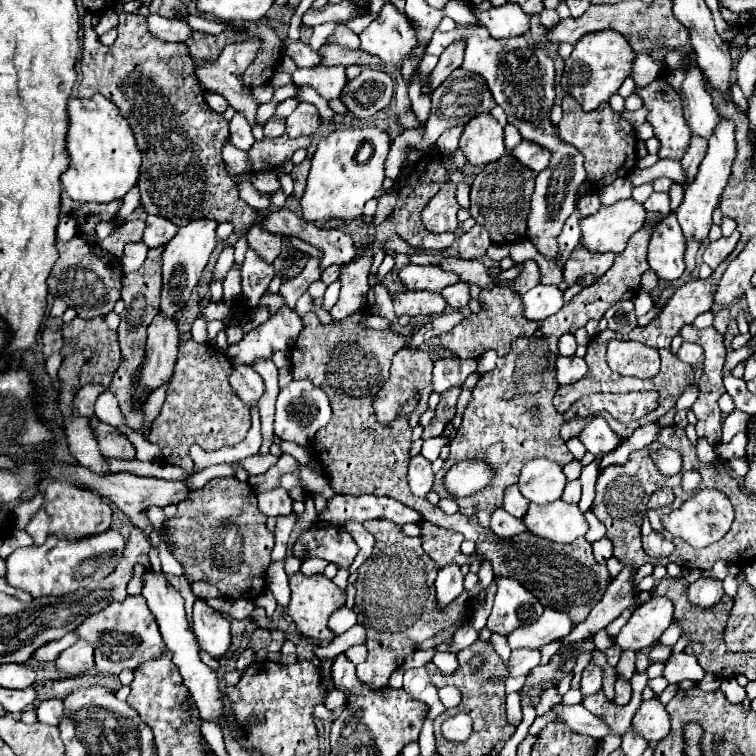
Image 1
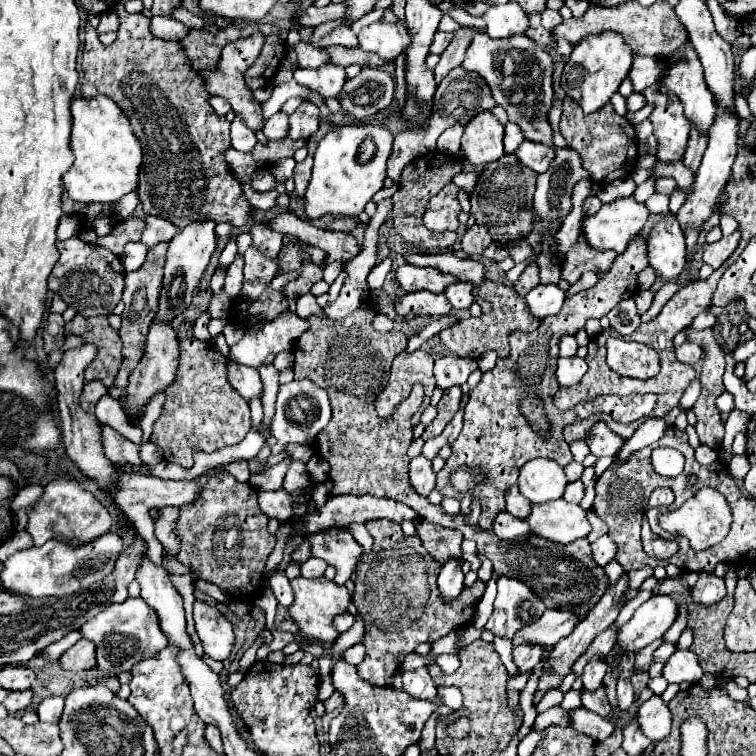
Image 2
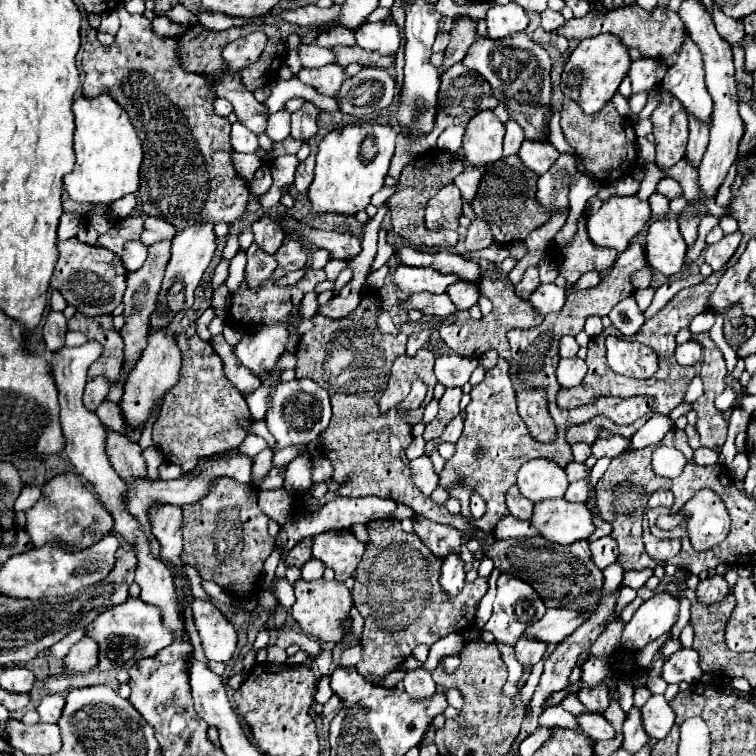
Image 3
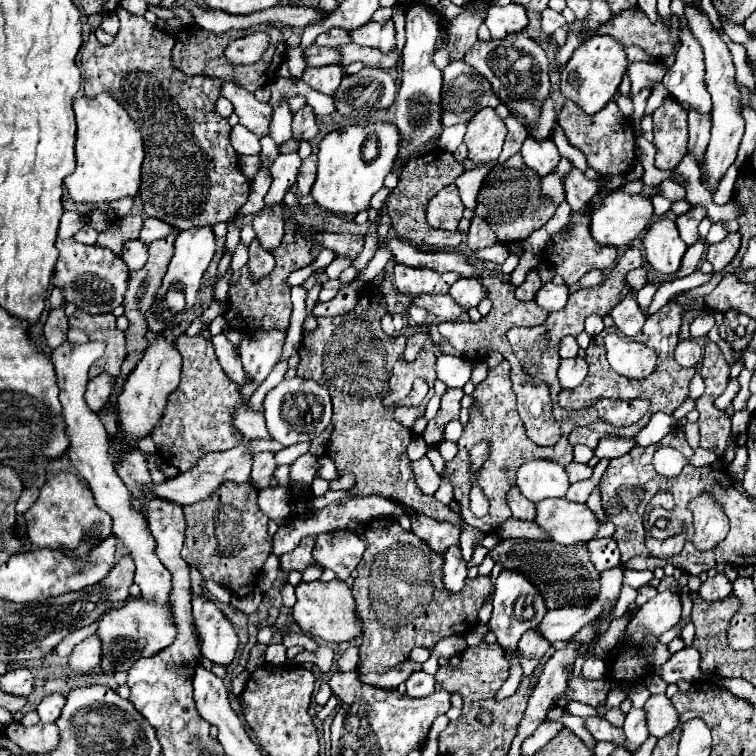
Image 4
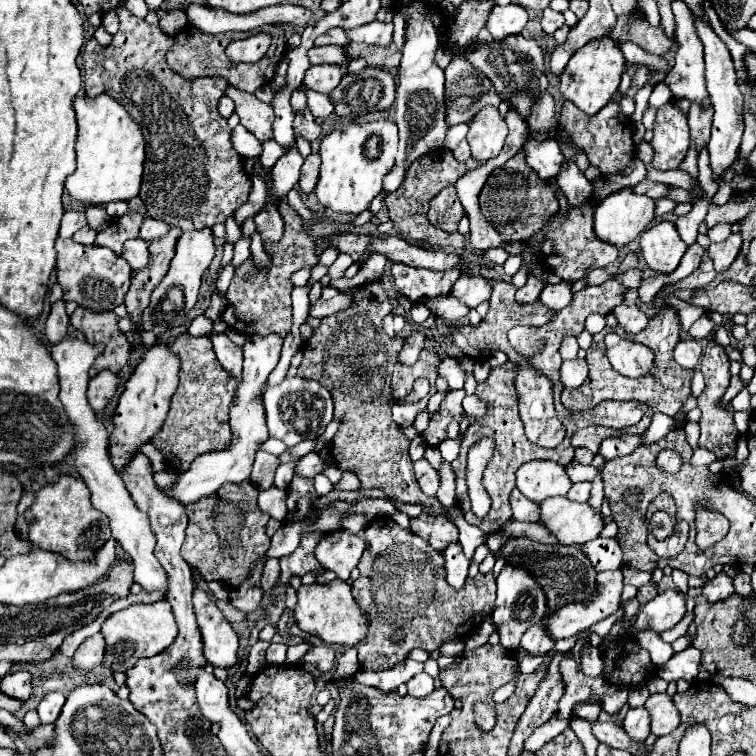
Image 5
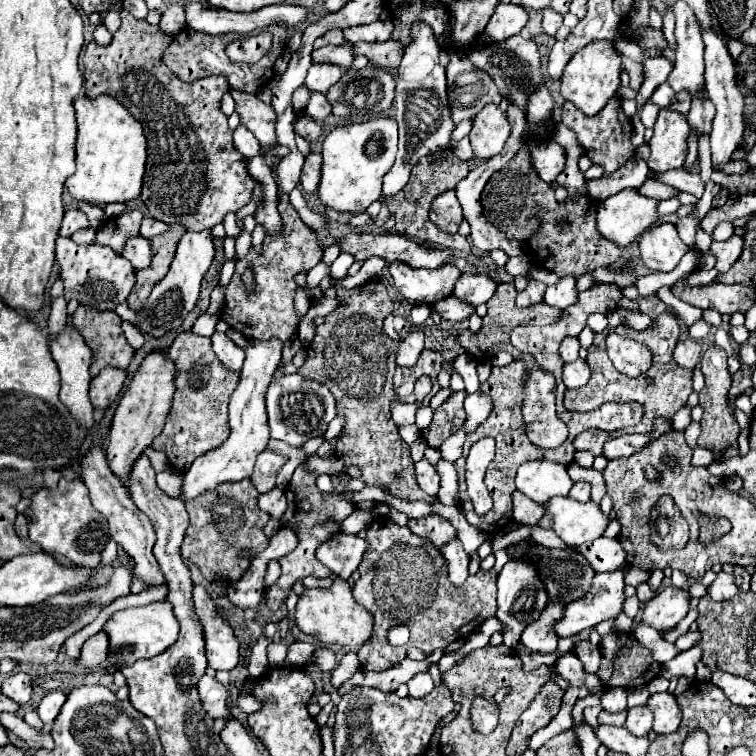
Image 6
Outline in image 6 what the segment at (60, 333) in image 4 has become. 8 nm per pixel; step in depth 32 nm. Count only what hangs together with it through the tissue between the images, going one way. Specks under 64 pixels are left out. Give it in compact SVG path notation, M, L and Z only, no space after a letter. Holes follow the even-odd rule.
M60 296L52 302L52 310L50 310L50 318L48 318L48 330L50 336L58 334L60 328L66 326L66 298Z

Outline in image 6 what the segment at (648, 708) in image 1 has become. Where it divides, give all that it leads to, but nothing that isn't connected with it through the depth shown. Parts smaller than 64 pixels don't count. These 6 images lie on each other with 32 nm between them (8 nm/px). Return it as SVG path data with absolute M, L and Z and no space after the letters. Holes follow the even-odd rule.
M670 692L652 694L648 698L648 708L654 712L654 730L656 734L672 734L678 730L682 712L676 704L676 696Z

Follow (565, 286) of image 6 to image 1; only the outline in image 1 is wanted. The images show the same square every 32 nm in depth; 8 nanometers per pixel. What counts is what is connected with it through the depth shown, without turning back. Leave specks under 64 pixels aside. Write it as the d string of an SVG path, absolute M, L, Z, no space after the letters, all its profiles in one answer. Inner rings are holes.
M538 284L530 292L522 296L526 318L534 322L542 322L544 318L556 314L562 308L562 292L558 286L544 286Z

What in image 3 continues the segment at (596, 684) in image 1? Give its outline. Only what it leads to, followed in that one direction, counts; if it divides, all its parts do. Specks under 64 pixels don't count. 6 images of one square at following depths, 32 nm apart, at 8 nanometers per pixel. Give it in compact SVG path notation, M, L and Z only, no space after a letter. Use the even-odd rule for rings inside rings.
M588 656L588 660L582 666L582 680L590 686L596 686L598 682L602 682L606 678L608 670L610 670L610 664L606 658Z

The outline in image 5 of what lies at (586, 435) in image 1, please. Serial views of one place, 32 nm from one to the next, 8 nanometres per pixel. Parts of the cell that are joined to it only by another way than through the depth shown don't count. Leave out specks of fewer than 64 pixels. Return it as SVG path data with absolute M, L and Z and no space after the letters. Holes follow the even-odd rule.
M624 434L624 436L618 436L618 438L608 438L602 442L600 446L600 456L604 456L606 460L612 460L612 458L618 458L618 456L628 456L632 454L638 446L642 446L642 438L636 434L636 436L630 436L630 434Z

